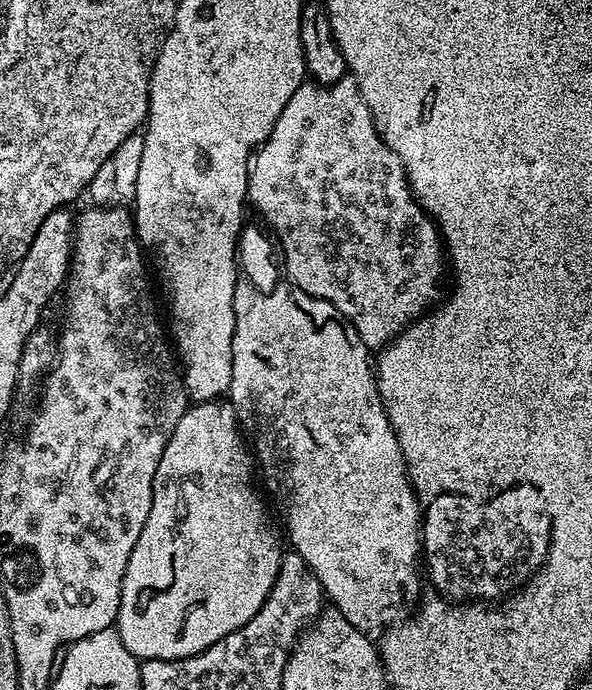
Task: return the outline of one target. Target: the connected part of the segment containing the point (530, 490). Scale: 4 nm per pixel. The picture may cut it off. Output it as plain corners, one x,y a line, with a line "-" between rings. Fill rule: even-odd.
515,484
507,488
502,494
492,497
490,500
474,500
471,496
459,496
453,492
447,492
436,496
433,500
427,501
426,515
422,520
422,552
426,557
426,576
432,579
432,584
437,593
445,598
451,598
456,602
464,602
469,596
472,602
496,602
509,594
523,589
524,585
531,581
545,567
544,559
548,556
548,547
551,549
554,544
554,516
550,511
546,498
538,489
529,484

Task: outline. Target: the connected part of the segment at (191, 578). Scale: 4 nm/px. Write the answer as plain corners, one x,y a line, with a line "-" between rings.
205,400
193,403
178,418
178,426
174,426
174,434
170,434
170,442
166,442
166,450
162,450
162,462
158,462
158,470
154,470
154,494
150,506
150,518
146,518
146,526
142,526
142,534
138,534
138,542
134,542
134,550
130,554
130,562
126,566
126,574
122,578
122,594
120,609
114,625
120,640
137,660
181,660
199,652
205,652
234,630
246,626
254,614
266,602
274,582
278,578
282,547
282,532
272,525
272,516
264,505
265,497
256,493
256,484
252,481
252,464
254,456
242,435
242,429
236,419
236,409
231,403
219,400

